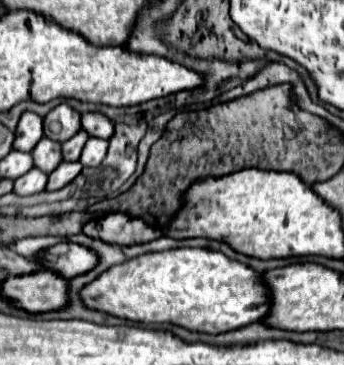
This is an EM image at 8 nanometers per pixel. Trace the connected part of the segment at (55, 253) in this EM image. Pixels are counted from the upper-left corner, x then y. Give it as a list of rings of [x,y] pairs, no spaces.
[[[62,241],[54,247],[48,247],[38,255],[44,269],[54,269],[64,279],[72,279],[92,271],[98,265],[98,253],[70,241]]]

